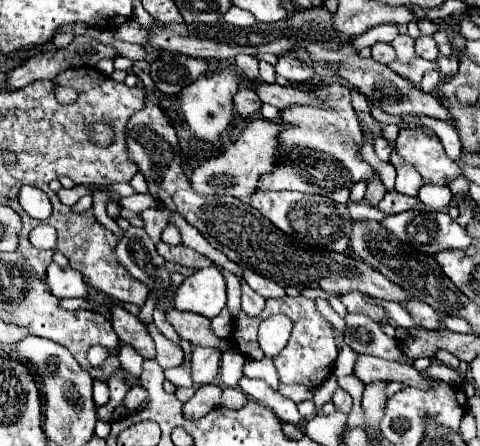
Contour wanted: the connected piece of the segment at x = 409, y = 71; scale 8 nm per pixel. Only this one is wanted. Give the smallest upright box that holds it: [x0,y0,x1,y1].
[389,57,439,85]

